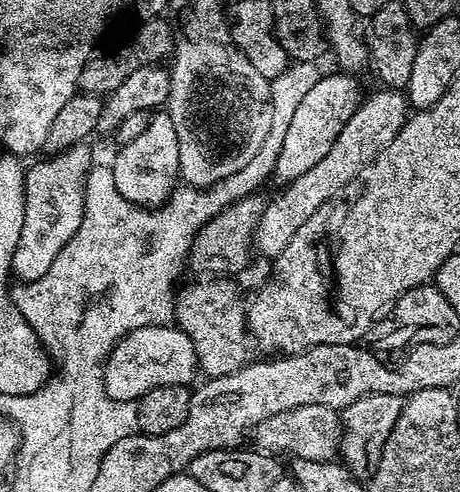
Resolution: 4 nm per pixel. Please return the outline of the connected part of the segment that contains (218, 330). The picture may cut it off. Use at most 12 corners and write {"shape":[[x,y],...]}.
{"shape":[[232,278],[179,289],[175,323],[205,377],[249,363]]}

